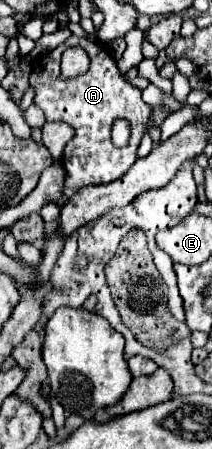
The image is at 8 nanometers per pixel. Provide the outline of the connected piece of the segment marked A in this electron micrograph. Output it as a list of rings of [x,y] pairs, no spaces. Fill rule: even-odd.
[[[71,36],[49,54],[33,60],[29,86],[35,92],[33,104],[45,112],[47,122],[67,122],[75,130],[75,136],[67,142],[63,152],[63,168],[65,168],[63,200],[69,200],[83,186],[113,182],[129,170],[129,166],[135,162],[137,146],[143,134],[147,132],[151,106],[143,102],[141,90],[121,76],[121,70],[117,68],[117,62],[107,46],[93,44],[79,36]],[[69,46],[85,48],[91,66],[83,76],[61,80],[59,62],[61,54]],[[115,118],[127,118],[131,122],[131,138],[125,148],[113,148],[111,144],[111,124]]]

